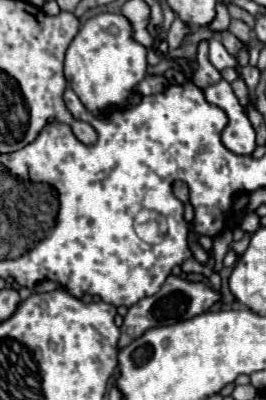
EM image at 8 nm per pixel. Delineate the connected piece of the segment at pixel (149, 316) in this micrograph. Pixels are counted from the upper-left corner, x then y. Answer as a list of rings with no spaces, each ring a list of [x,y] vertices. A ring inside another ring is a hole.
[[[169,275],[169,279],[163,283],[163,287],[161,287],[153,297],[145,297],[145,299],[141,299],[137,305],[129,307],[129,313],[125,315],[123,325],[121,325],[121,337],[119,337],[117,349],[127,347],[133,339],[141,337],[147,329],[161,327],[161,325],[173,325],[173,323],[177,323],[179,319],[181,319],[181,321],[193,319],[193,317],[205,313],[217,299],[219,299],[219,293],[211,291],[211,289],[209,289],[207,285],[203,285],[203,283],[191,283],[191,281],[179,279],[179,277],[175,277],[175,275]]]

